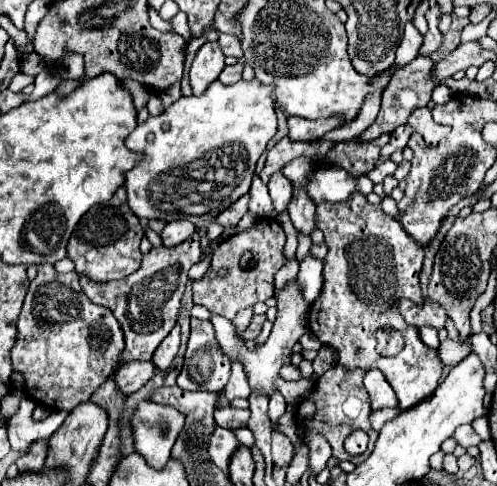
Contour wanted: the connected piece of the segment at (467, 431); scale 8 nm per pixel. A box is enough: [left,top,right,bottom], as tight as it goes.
[453,425,481,447]

